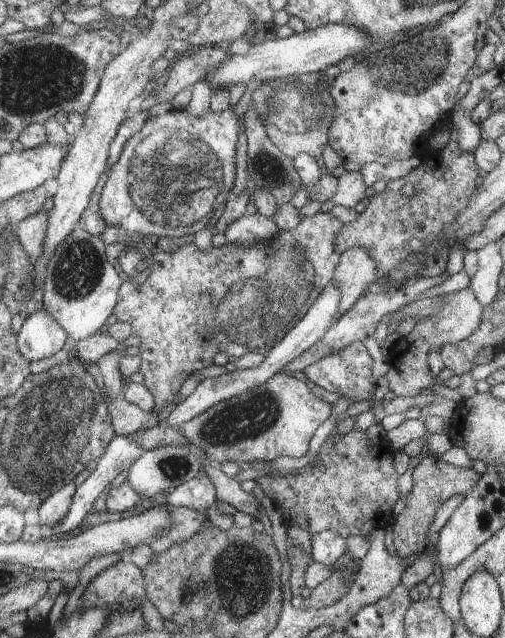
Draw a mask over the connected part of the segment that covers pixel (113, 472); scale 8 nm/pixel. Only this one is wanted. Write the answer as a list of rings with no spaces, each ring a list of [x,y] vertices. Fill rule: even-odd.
[[[116,435],[114,439],[110,441],[110,444],[107,445],[106,451],[103,452],[103,455],[97,461],[95,470],[88,475],[88,478],[81,485],[76,487],[76,492],[74,493],[72,504],[66,517],[55,528],[49,530],[43,528],[45,535],[48,536],[51,533],[71,531],[80,526],[81,523],[83,523],[83,519],[85,519],[85,515],[91,511],[95,499],[105,491],[105,487],[110,485],[111,481],[113,481],[119,473],[130,469],[131,465],[143,455],[143,452],[144,449],[141,448],[134,439],[131,439],[129,436]]]

